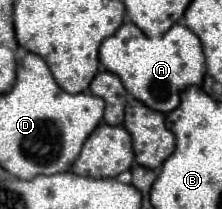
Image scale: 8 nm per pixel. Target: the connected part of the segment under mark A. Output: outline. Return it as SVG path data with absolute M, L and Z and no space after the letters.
M122 24L110 38L106 38L102 42L98 58L106 66L108 72L116 74L122 80L124 88L136 100L140 100L150 110L156 110L156 112L162 112L162 114L172 112L180 104L180 92L184 88L188 88L188 86L200 86L206 74L205 57L204 52L202 52L201 42L196 38L196 34L192 34L192 30L188 30L184 24L174 24L160 38L148 38L148 36L144 36L144 32L138 26Z

